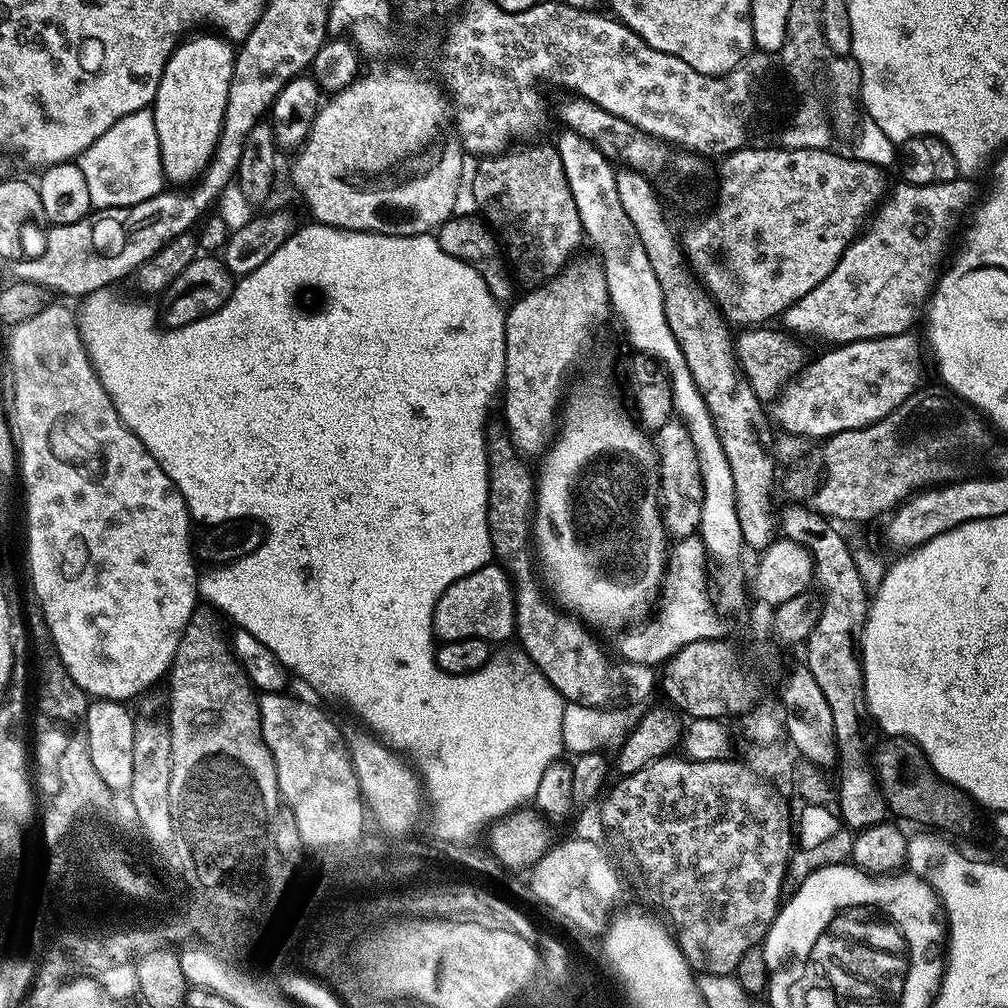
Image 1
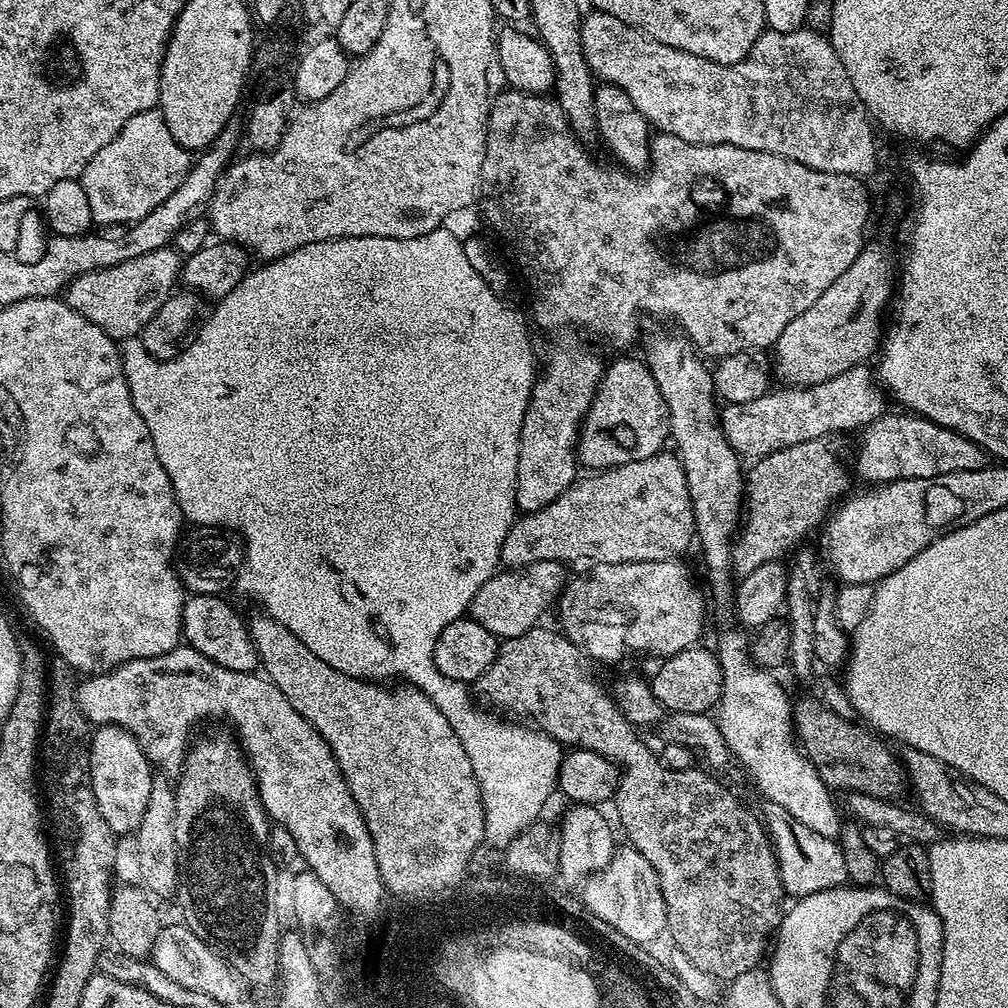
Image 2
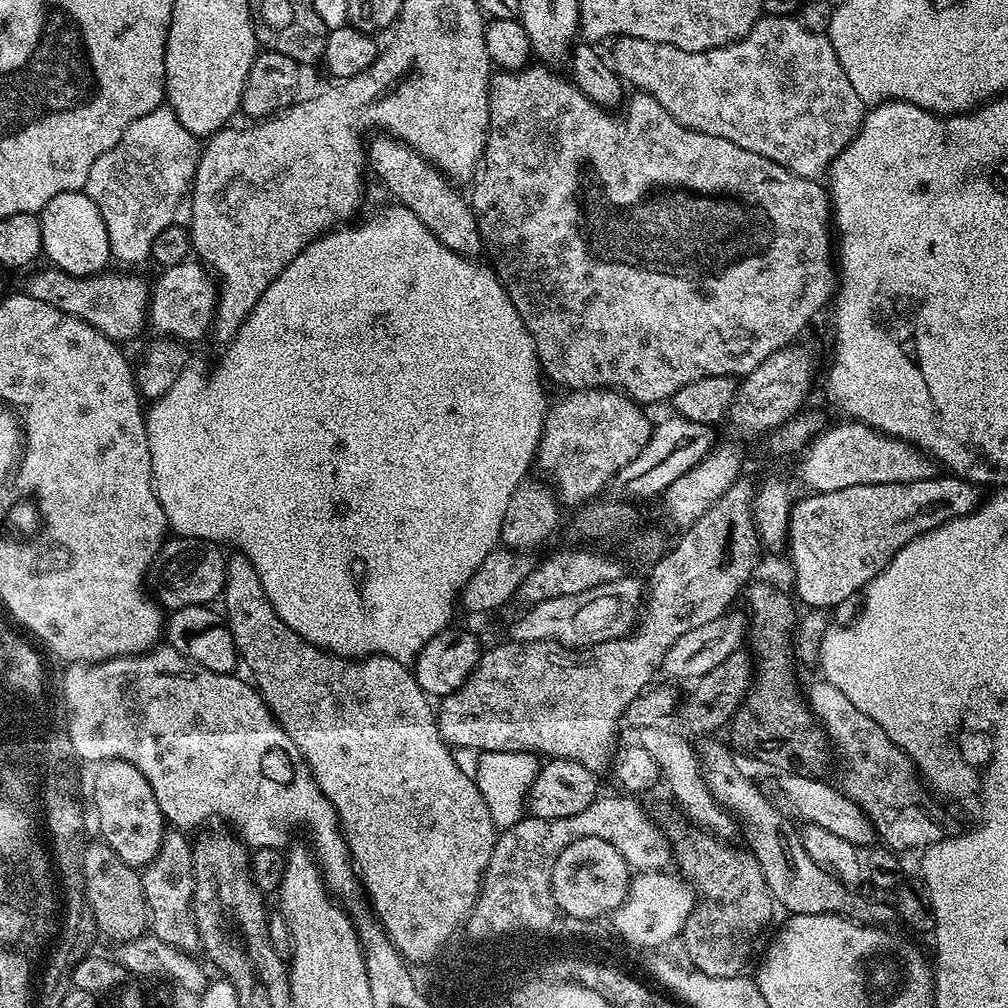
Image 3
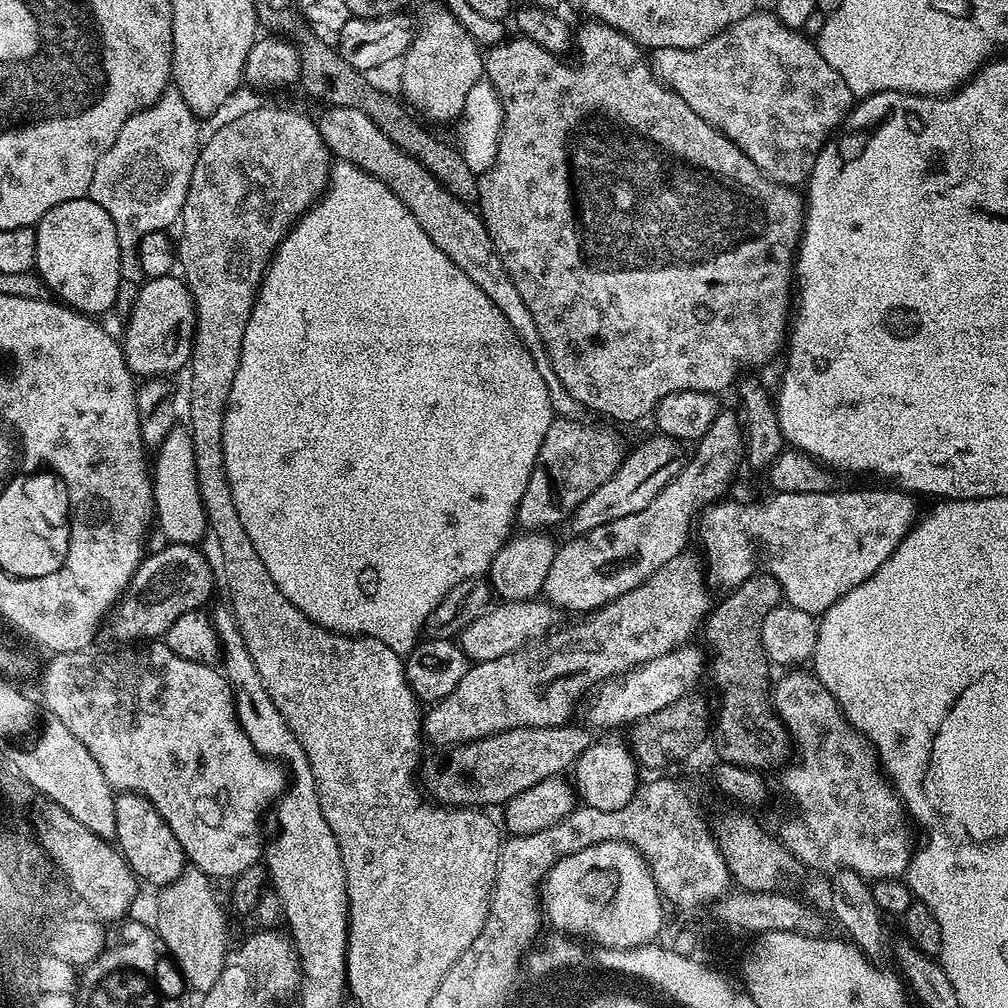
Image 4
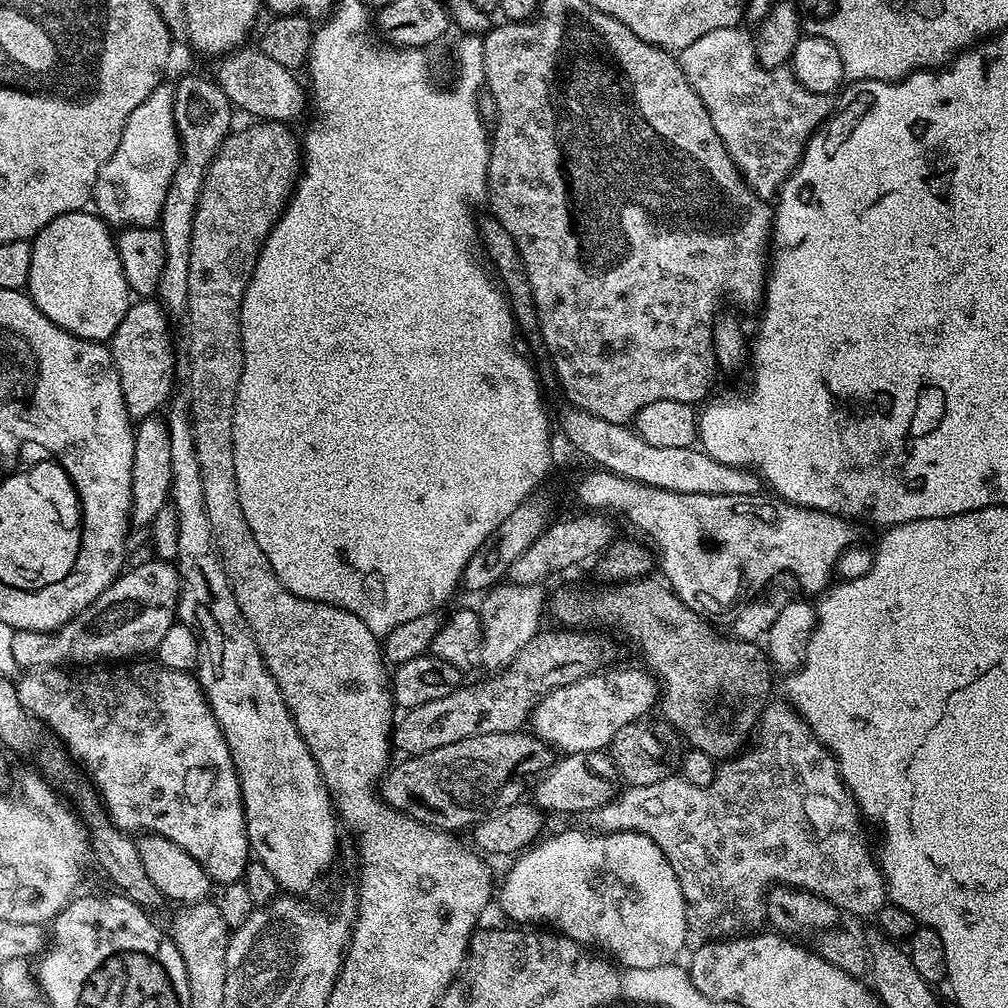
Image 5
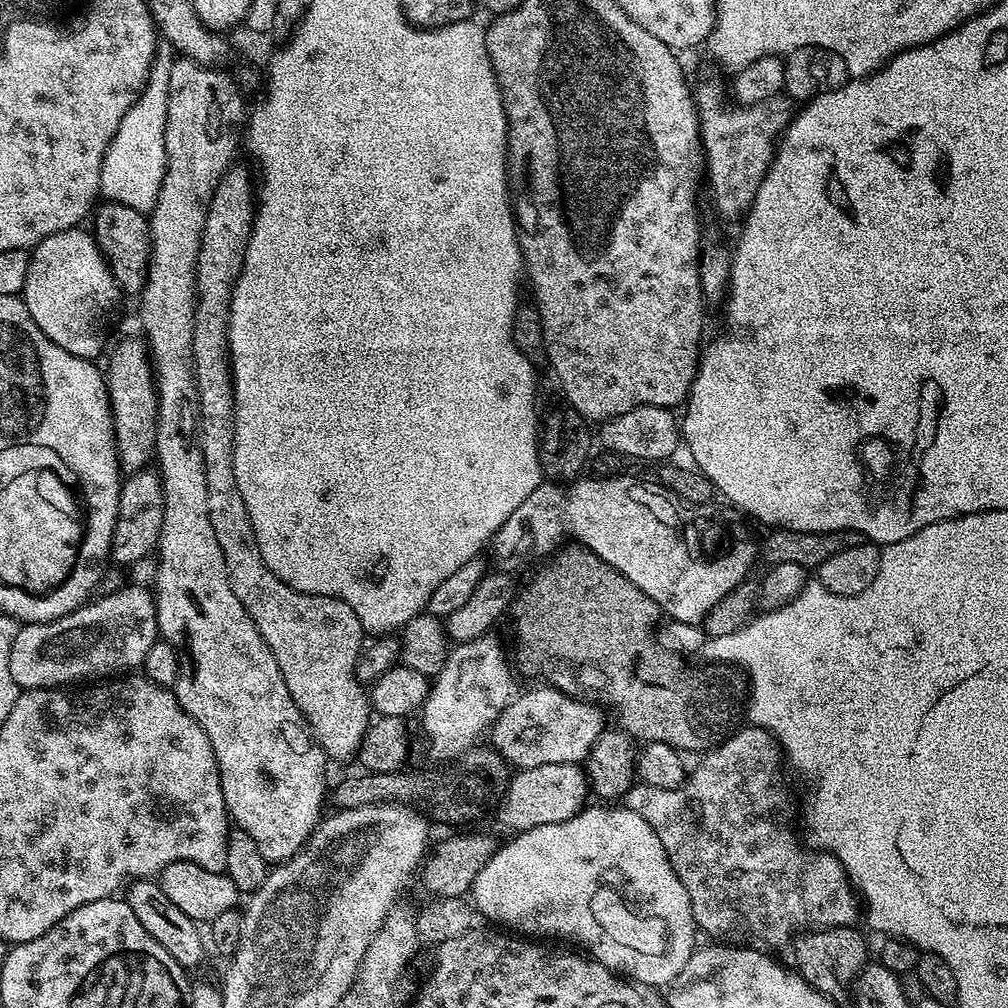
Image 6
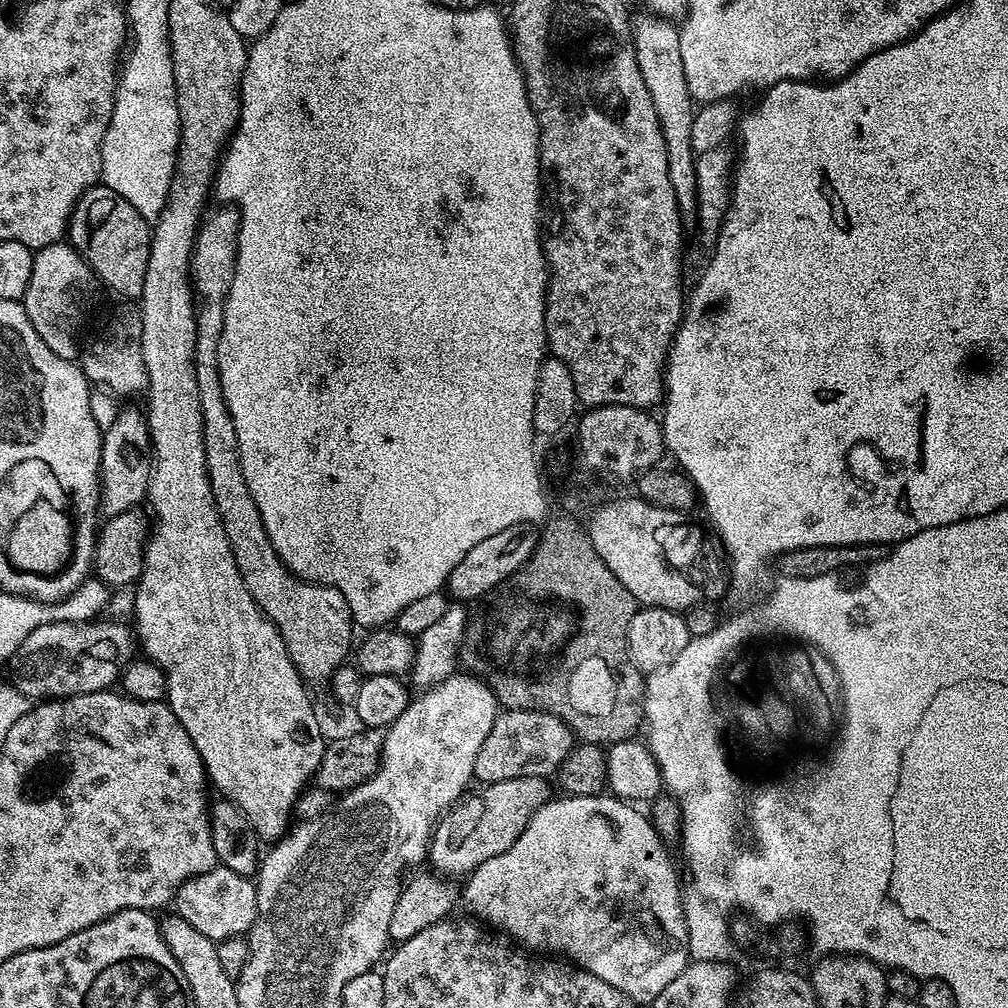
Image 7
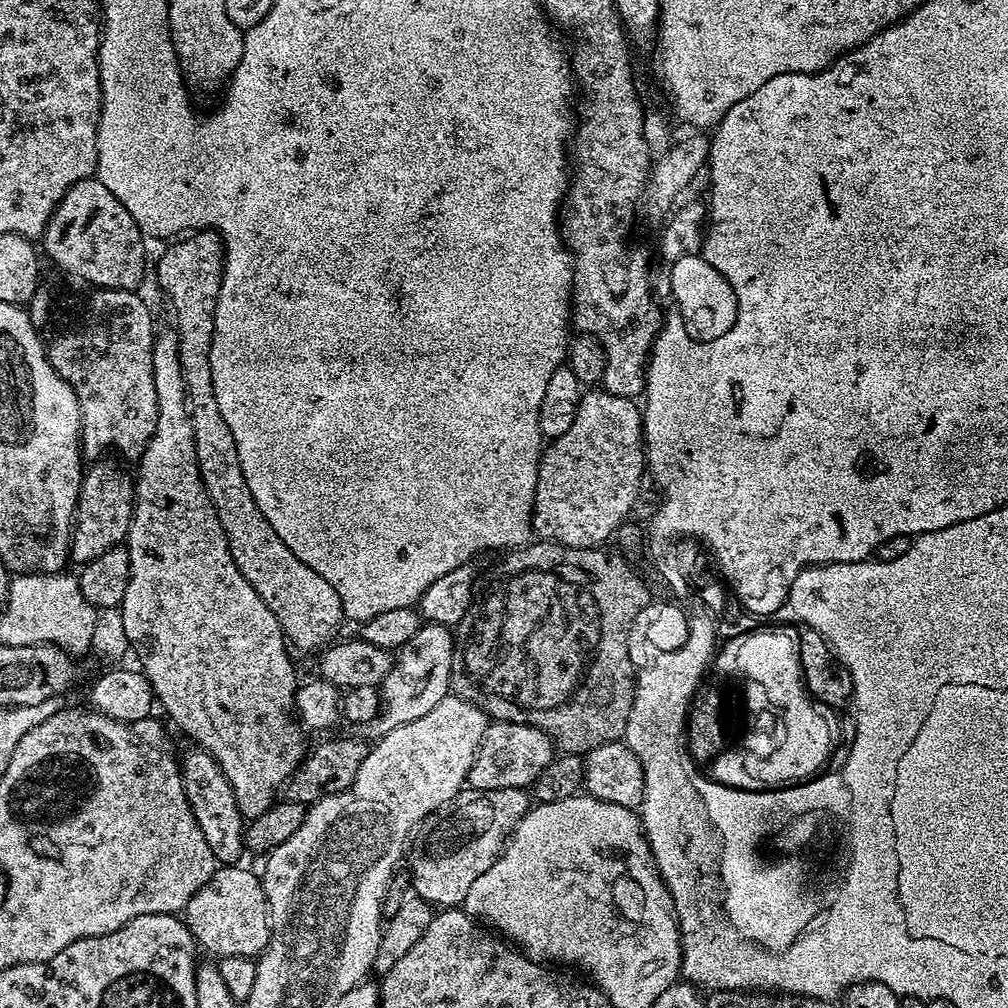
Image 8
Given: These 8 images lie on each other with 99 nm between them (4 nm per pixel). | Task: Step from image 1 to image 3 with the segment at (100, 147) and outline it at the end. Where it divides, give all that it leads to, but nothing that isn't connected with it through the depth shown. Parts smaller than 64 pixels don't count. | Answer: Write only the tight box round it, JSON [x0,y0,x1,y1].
[84,106,202,264]

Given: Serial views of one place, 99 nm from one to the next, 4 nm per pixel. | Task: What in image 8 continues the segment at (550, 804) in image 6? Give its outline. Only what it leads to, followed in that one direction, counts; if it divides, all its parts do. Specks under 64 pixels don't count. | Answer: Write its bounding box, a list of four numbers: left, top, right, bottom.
[411,788,530,910]

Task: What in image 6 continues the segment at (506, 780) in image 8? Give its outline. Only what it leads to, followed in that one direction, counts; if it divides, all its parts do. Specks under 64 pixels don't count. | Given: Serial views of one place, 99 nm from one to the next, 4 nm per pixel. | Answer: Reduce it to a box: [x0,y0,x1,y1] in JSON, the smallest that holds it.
[490,686,606,770]

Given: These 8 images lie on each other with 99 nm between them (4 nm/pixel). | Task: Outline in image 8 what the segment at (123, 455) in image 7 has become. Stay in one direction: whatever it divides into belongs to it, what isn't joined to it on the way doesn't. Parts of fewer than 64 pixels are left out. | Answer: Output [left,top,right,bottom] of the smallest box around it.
[71,458,134,566]

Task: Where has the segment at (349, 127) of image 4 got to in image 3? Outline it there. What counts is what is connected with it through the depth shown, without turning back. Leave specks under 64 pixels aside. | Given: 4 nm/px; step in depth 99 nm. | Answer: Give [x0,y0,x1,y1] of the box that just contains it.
[366,134,482,258]

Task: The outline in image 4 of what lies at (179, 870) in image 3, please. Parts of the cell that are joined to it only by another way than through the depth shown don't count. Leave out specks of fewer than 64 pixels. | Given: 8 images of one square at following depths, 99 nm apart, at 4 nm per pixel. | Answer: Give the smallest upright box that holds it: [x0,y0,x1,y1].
[154,866,228,994]

